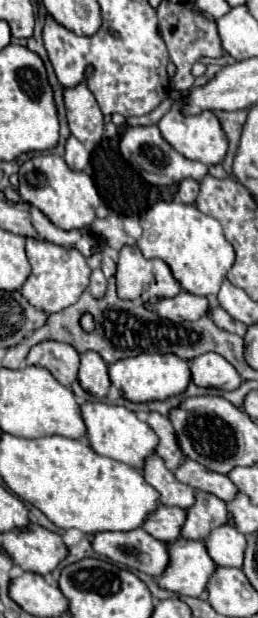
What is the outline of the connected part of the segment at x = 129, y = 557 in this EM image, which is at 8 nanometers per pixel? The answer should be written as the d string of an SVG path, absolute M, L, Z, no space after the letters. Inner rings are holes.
M142 528L134 532L96 532L90 544L96 554L110 558L114 564L150 576L160 576L168 564L166 544Z

